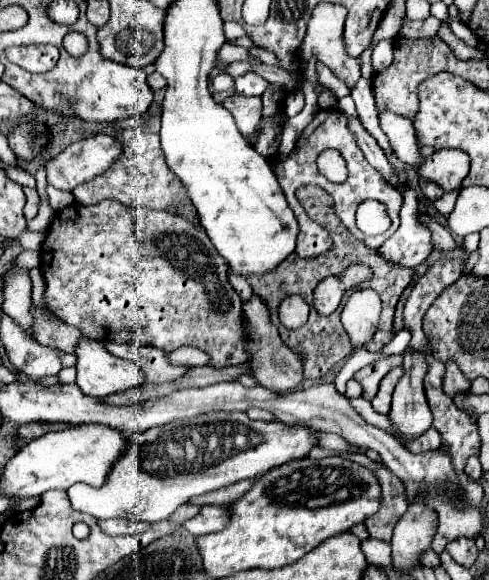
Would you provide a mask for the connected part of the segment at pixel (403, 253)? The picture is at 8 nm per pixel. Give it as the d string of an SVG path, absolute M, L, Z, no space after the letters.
M409 177L405 179L403 191L403 207L401 207L401 225L379 249L377 253L383 255L385 261L401 267L415 267L427 259L431 253L431 231L419 225L417 211L419 211L419 193L411 187Z

